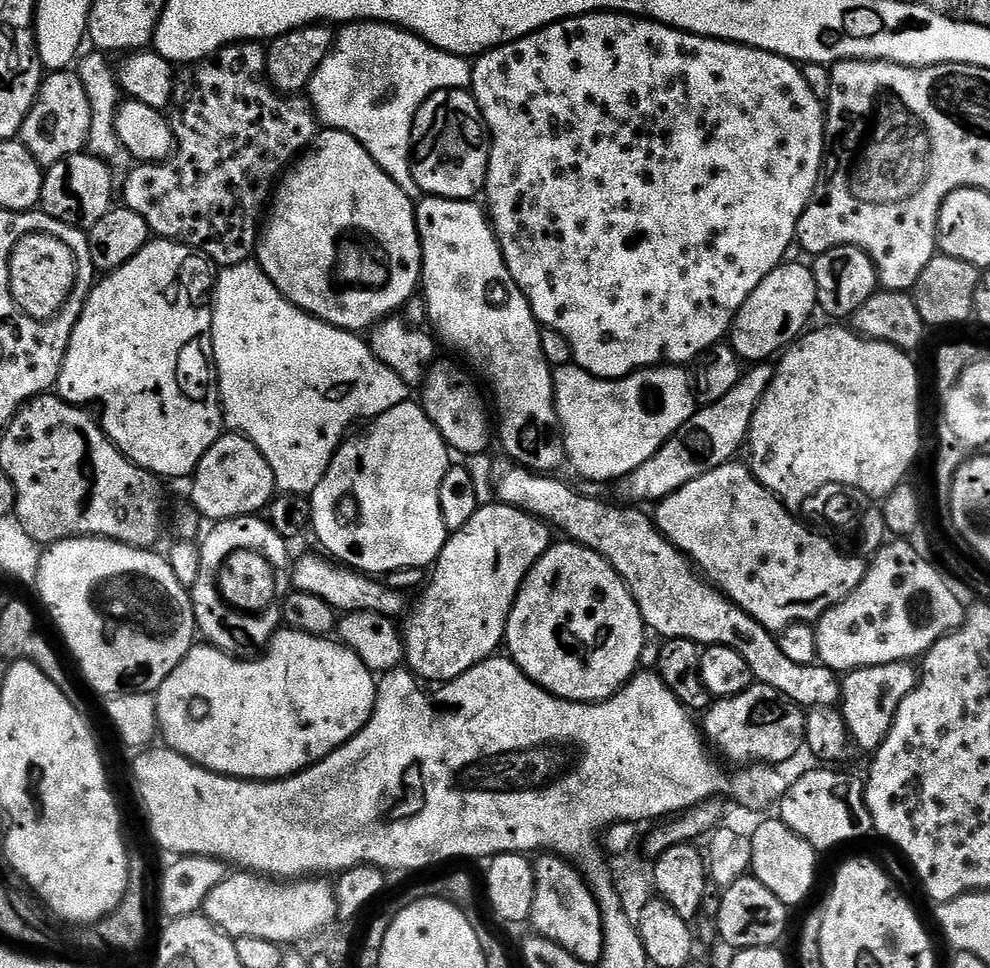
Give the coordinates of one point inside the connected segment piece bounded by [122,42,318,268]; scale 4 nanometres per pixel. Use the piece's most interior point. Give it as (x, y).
(235, 136)

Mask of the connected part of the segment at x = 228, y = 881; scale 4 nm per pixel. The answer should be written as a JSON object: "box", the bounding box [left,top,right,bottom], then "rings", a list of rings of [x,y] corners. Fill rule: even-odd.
{"box":[202,870,337,946],"rings":[[[240,870],[235,873],[225,875],[214,890],[206,898],[202,909],[203,915],[217,928],[219,932],[224,932],[232,937],[238,938],[266,938],[266,942],[274,942],[281,946],[296,944],[299,940],[304,940],[307,936],[312,936],[315,932],[320,932],[323,928],[331,929],[332,920],[337,919],[336,914],[336,889],[331,883],[327,884],[324,878],[304,878],[299,882],[277,882],[275,879],[253,874],[247,870]]]}

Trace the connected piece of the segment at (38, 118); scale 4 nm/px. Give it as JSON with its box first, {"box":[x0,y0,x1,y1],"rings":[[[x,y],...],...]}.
{"box":[18,70,91,166],"rings":[[[52,70],[40,81],[40,92],[22,122],[18,139],[41,166],[47,166],[85,151],[91,125],[90,98],[86,98],[79,71]]]}

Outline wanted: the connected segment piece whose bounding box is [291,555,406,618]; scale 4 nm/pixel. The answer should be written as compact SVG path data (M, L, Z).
M297 555L295 557L292 565L291 582L291 587L295 591L305 592L320 598L340 614L345 612L373 612L374 614L382 614L393 618L400 618L405 615L405 593L386 586L383 579L373 578L371 575L357 572L355 568L341 566L323 555L320 556L299 557Z

